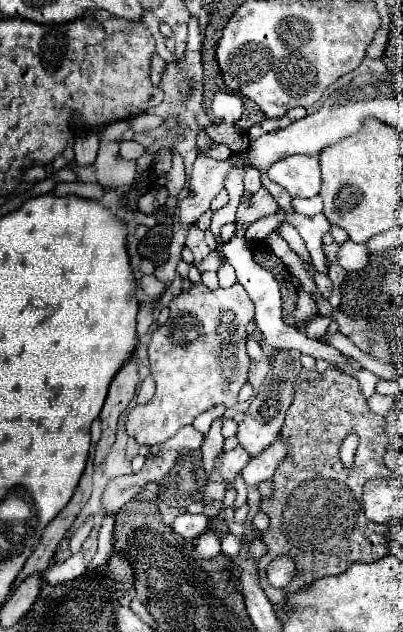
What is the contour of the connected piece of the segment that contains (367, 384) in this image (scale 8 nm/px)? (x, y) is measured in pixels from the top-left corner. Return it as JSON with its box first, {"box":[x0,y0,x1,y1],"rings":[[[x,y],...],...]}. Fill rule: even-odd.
{"box":[355,369,379,399],"rings":[[[359,369],[359,371],[355,373],[355,379],[359,381],[363,395],[369,399],[369,397],[375,393],[375,385],[377,385],[379,377],[377,377],[377,375],[373,375],[373,373],[371,373],[371,371],[367,371],[367,369]]]}

